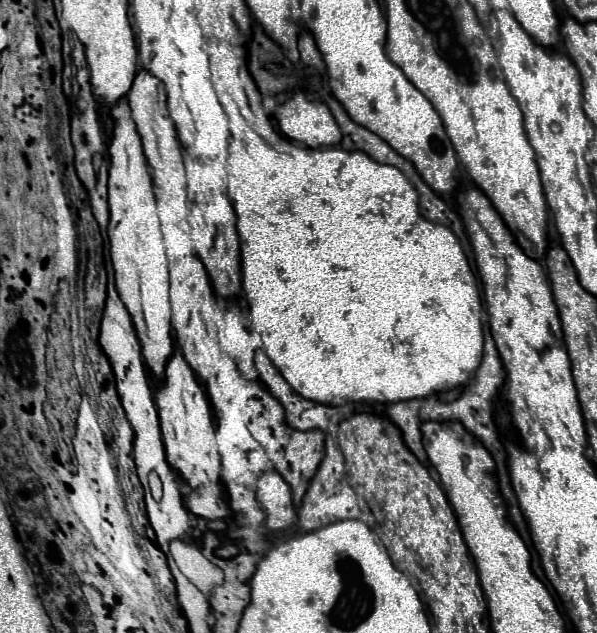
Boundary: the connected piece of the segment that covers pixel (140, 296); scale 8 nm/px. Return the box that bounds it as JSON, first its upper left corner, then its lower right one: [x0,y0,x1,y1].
[109,98,175,382]

